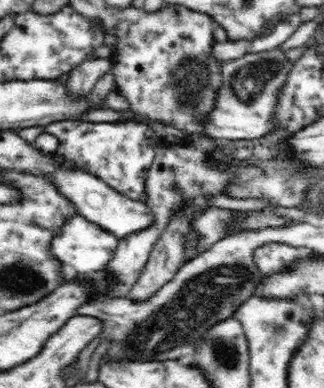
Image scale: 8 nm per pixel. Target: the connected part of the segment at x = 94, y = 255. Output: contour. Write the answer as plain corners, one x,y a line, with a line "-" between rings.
75,214
73,218
68,219
56,234
57,237
49,244
51,253
69,271
82,275
91,275
106,269
107,262
113,259
113,254
120,241
110,231
87,221
85,217
79,214

